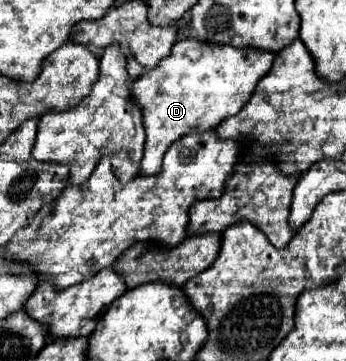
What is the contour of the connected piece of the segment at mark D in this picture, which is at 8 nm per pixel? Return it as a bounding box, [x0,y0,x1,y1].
[133,36,275,176]

